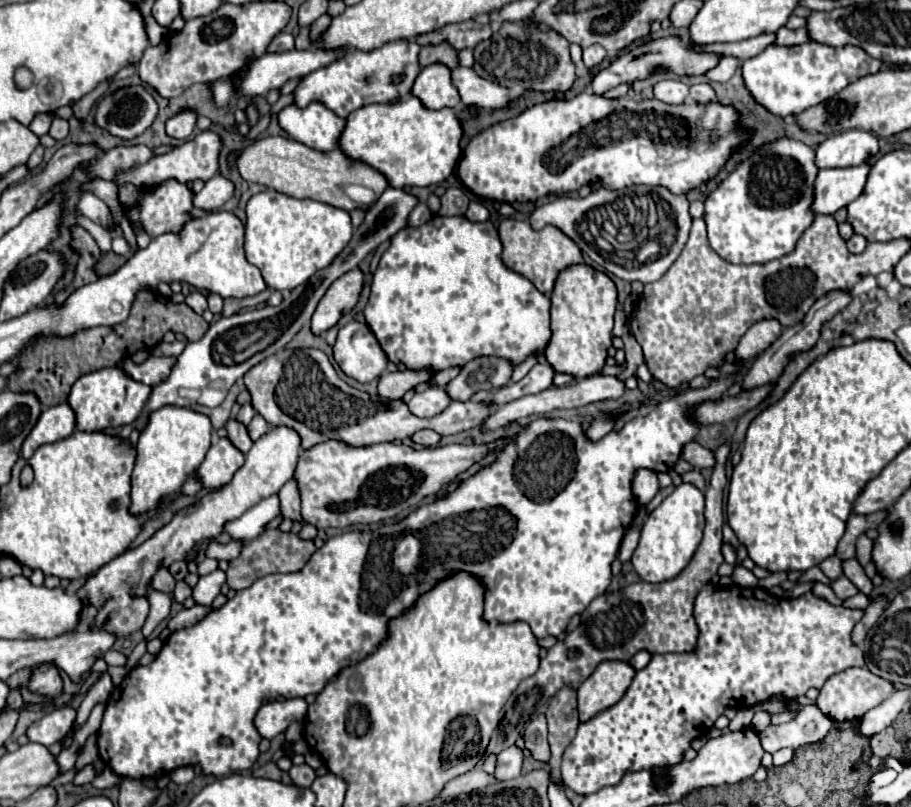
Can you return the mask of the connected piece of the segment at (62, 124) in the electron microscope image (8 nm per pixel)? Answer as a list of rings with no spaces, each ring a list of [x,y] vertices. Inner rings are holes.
[[[52,114],[52,128],[50,128],[48,134],[50,134],[52,138],[56,138],[56,140],[66,138],[66,134],[68,134],[68,120]]]

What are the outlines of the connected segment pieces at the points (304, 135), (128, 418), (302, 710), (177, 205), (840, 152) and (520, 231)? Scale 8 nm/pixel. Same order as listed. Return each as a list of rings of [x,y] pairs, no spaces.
[[[310,102],[306,108],[290,104],[280,110],[278,124],[290,134],[290,138],[314,150],[328,152],[338,146],[338,138],[346,122],[322,102]]]
[[[104,368],[80,376],[74,382],[66,402],[76,414],[76,430],[94,432],[110,426],[132,424],[138,416],[142,416],[150,392],[152,392],[150,386],[144,386],[142,382],[132,382],[132,378],[128,378],[120,368]]]
[[[304,698],[292,700],[274,700],[260,706],[254,718],[254,726],[262,738],[274,738],[276,734],[284,732],[290,722],[306,718],[306,702]]]
[[[168,180],[156,190],[146,192],[136,210],[128,210],[126,218],[130,222],[140,220],[150,236],[164,232],[176,232],[190,218],[192,192],[188,186]]]
[[[846,130],[826,138],[816,148],[818,168],[848,168],[860,166],[868,158],[876,156],[880,142],[874,134],[864,130]]]
[[[509,217],[500,222],[498,232],[500,232],[502,246],[504,246],[504,252],[502,252],[504,264],[510,270],[526,276],[546,296],[552,294],[556,278],[562,270],[566,270],[568,266],[584,264],[580,248],[556,226],[544,226],[542,230],[534,230],[526,220],[514,220]]]

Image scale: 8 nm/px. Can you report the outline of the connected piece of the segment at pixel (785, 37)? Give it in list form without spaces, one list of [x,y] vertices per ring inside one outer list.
[[[782,26],[778,32],[776,32],[776,42],[778,46],[794,46],[794,44],[804,44],[808,42],[808,32],[804,28],[798,28],[798,30],[790,30],[786,26]]]

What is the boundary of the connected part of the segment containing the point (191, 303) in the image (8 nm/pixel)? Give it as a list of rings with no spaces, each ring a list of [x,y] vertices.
[[[195,290],[185,297],[185,303],[197,314],[202,315],[208,308],[207,299],[200,291]]]

